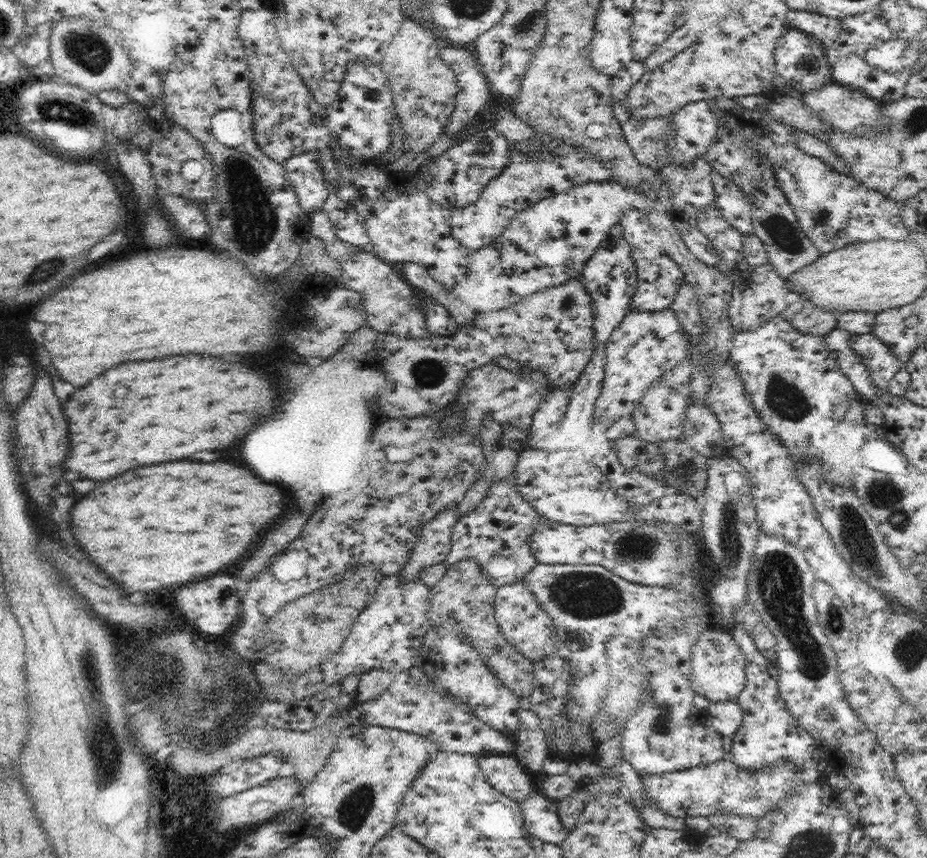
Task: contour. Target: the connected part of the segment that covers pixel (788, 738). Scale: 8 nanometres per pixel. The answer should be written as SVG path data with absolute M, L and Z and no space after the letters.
M747 618L740 620L738 627L732 632L734 640L745 654L746 680L744 690L736 701L739 706L742 706L744 722L734 737L727 742L728 751L732 753L732 761L749 772L770 768L784 761L792 761L797 770L802 770L806 766L806 760L812 758L816 744L810 738L810 734L798 726L794 716L788 712L786 702L780 698L778 674L774 672L774 668L770 674L770 667L774 662L773 660L768 662L766 657L756 649L754 639L750 638L744 629L746 620Z

